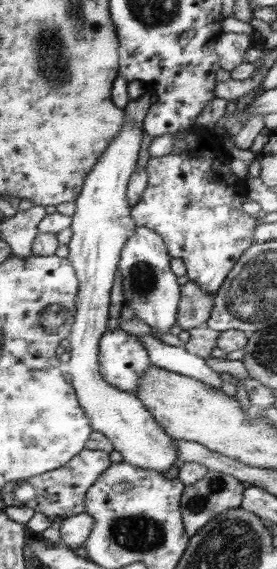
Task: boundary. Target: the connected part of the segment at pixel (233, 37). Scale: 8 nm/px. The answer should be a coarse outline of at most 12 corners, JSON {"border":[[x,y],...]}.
{"border":[[221,33],[216,40],[220,68],[234,71],[245,53],[261,45],[244,33]]}

